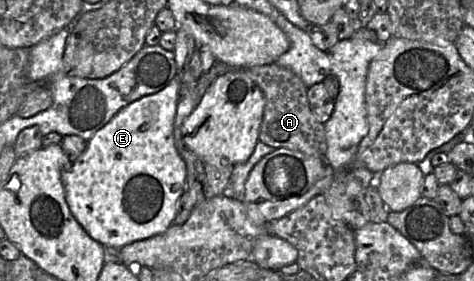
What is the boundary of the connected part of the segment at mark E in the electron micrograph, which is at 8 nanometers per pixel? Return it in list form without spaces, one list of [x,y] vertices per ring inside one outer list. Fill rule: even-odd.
[[[176,74],[160,91],[122,108],[87,141],[85,151],[72,163],[65,177],[65,198],[70,212],[87,234],[108,250],[161,234],[173,224],[178,199],[186,188],[186,164],[175,147],[173,135],[180,82]]]

